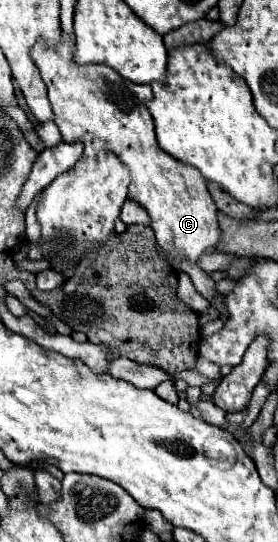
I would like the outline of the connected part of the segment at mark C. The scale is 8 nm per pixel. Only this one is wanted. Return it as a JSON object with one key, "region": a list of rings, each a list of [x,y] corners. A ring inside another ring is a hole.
{"region":[[[64,34],[54,48],[46,48],[42,44],[44,42],[40,40],[32,48],[32,60],[36,62],[48,88],[54,122],[60,128],[64,142],[72,144],[80,140],[84,144],[84,156],[112,152],[128,166],[128,200],[136,202],[148,212],[158,246],[172,258],[176,272],[182,270],[182,260],[198,264],[202,254],[214,252],[222,240],[218,226],[218,208],[200,172],[174,160],[158,146],[154,120],[146,106],[154,96],[152,88],[128,82],[118,72],[102,64],[78,66],[72,60],[74,42]]]}

